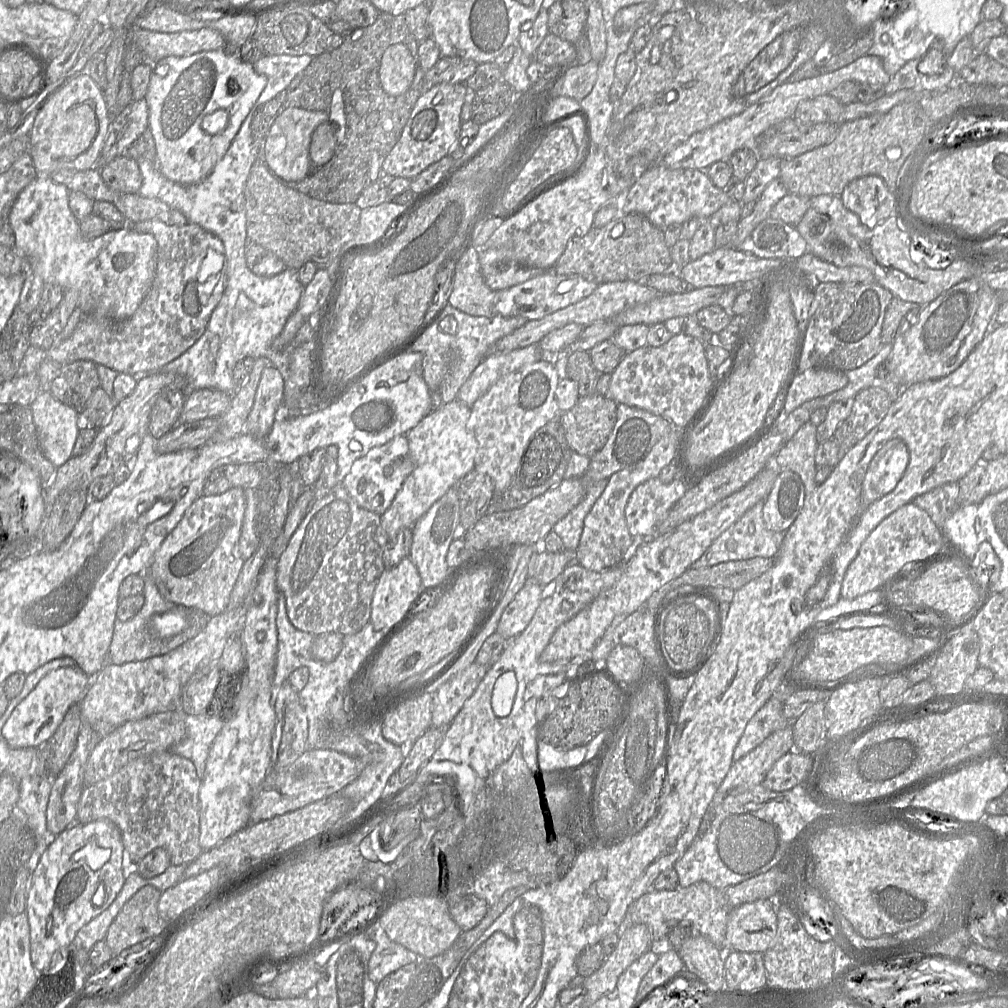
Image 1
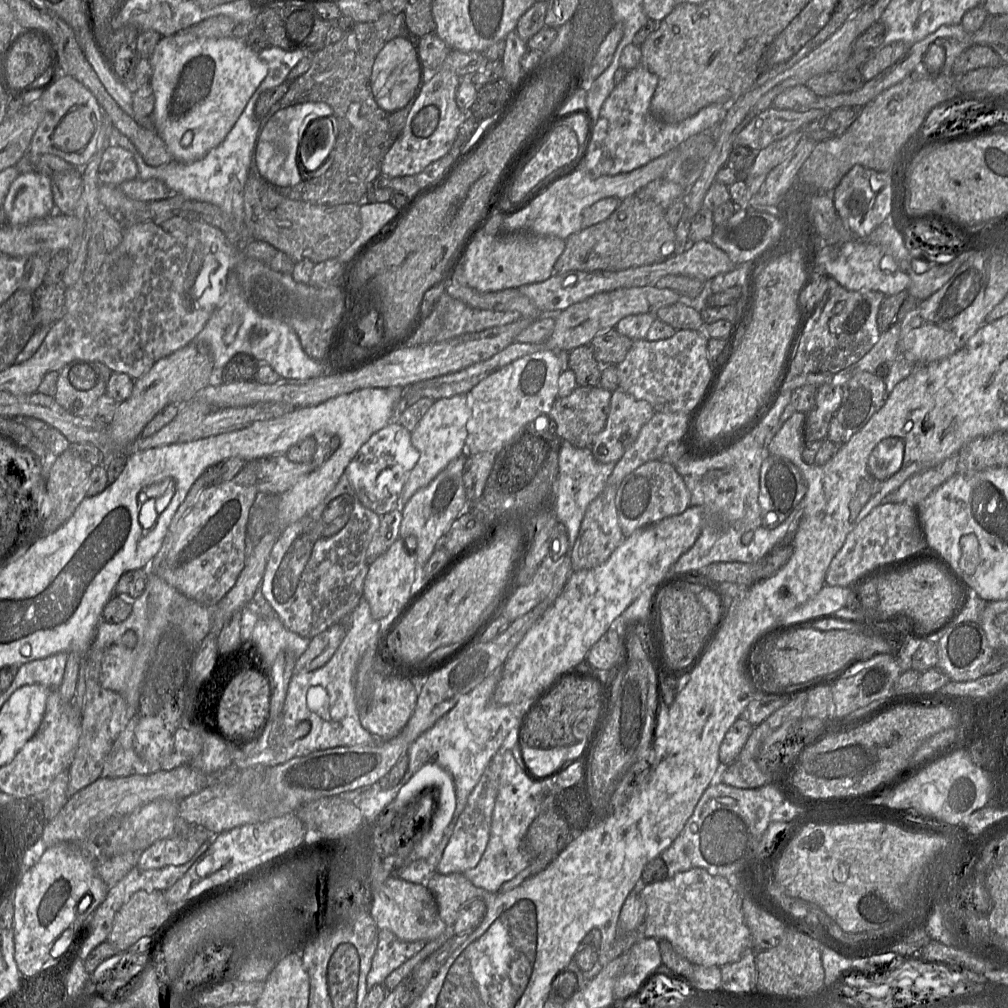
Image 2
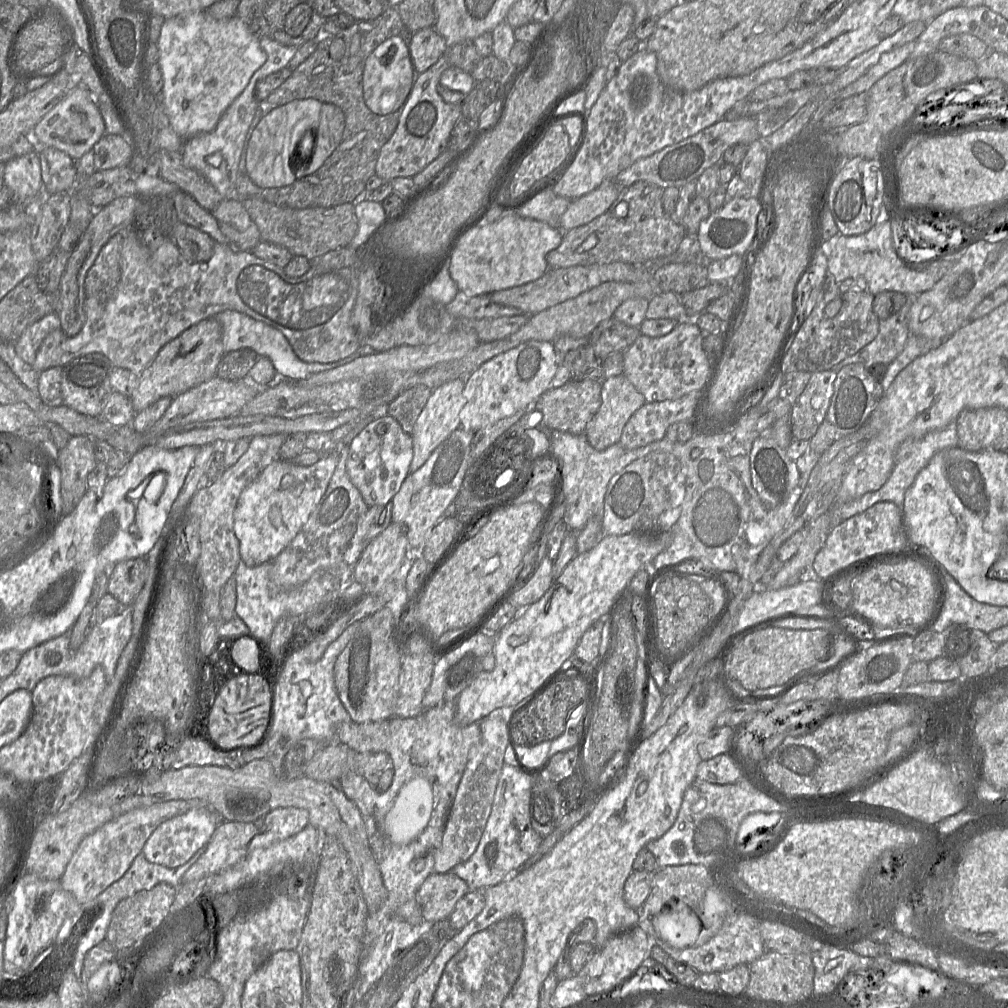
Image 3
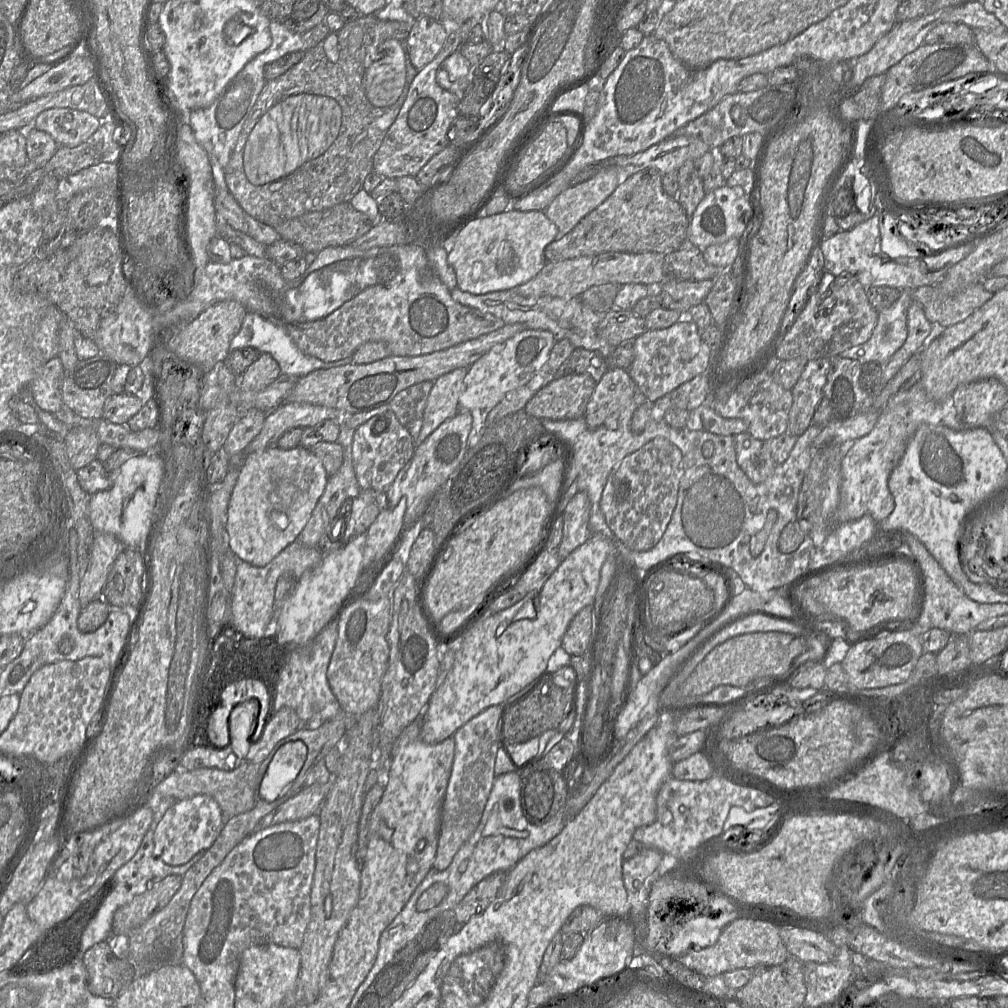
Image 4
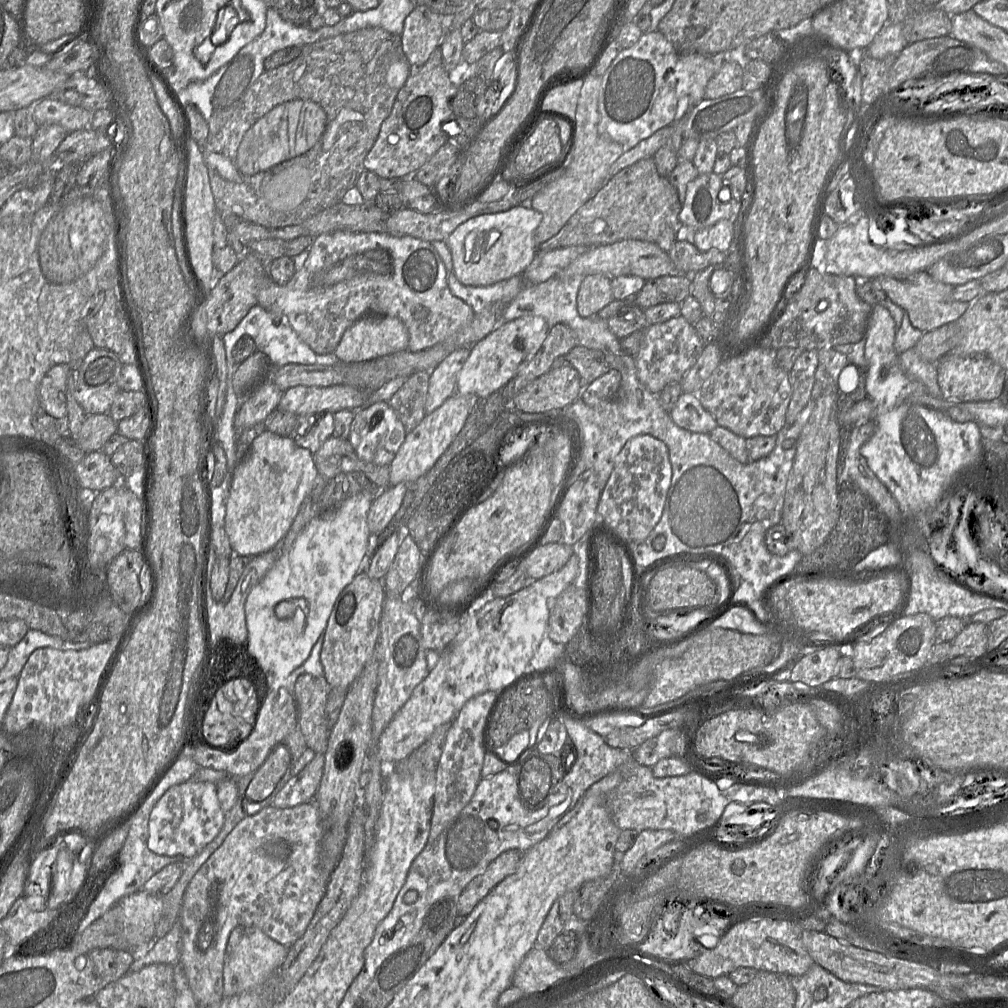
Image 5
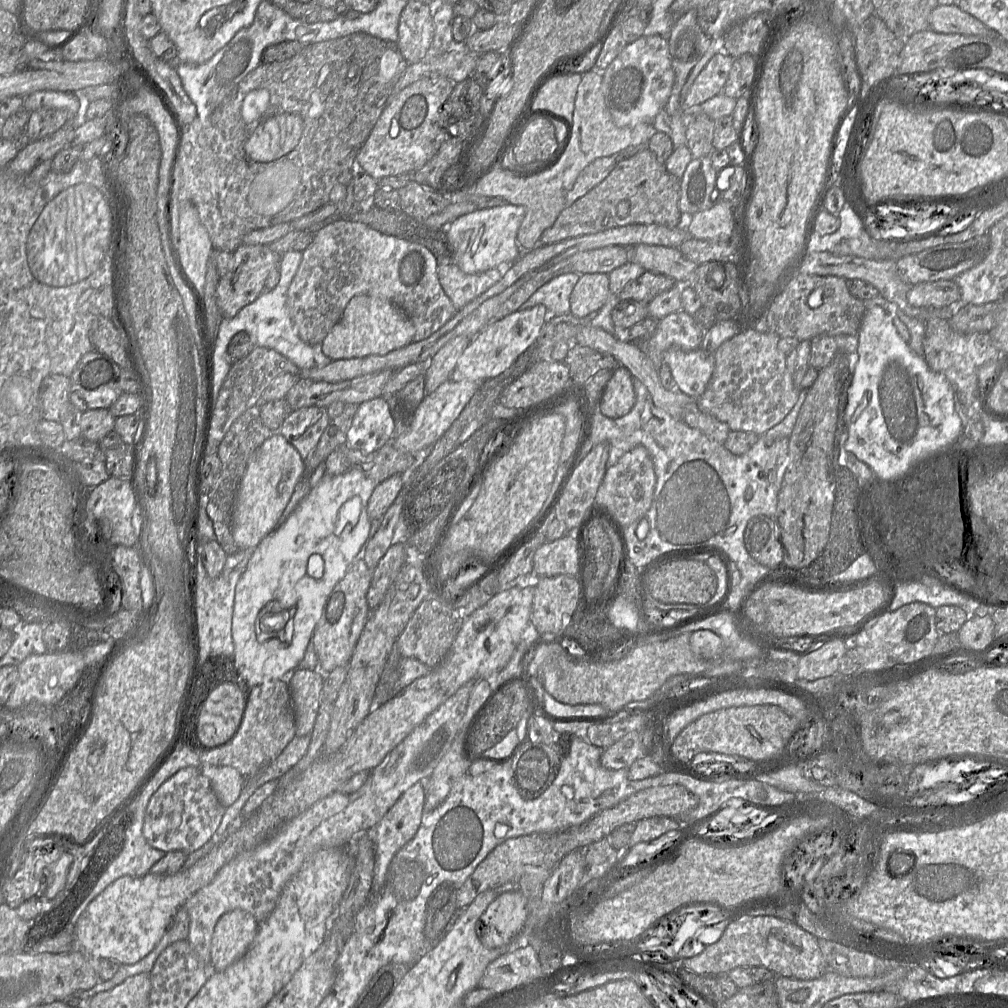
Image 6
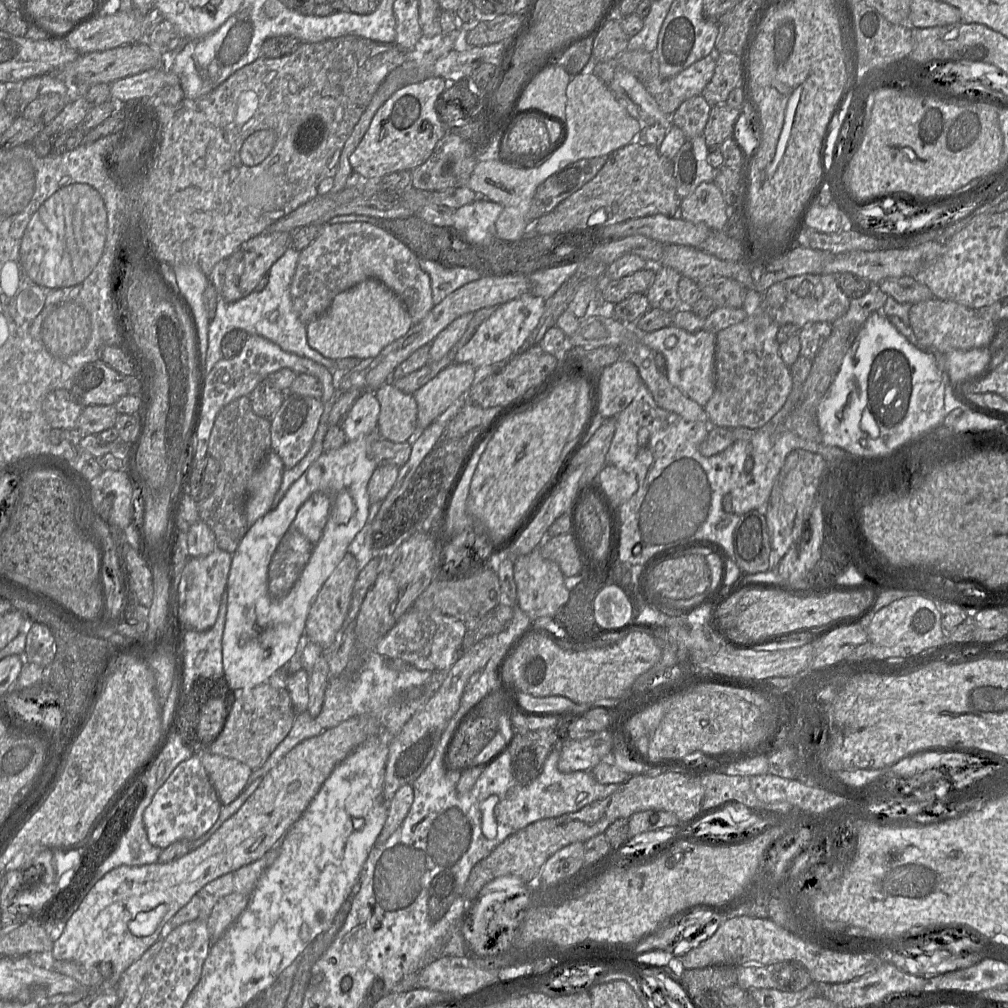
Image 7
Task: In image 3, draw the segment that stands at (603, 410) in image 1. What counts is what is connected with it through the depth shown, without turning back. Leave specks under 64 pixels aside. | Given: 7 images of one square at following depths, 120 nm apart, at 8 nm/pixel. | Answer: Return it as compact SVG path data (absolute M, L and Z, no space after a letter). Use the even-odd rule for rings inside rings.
M570 380L561 387L551 387L537 400L535 409L543 415L545 424L551 430L567 432L573 435L585 434L586 425L601 405L601 381Z

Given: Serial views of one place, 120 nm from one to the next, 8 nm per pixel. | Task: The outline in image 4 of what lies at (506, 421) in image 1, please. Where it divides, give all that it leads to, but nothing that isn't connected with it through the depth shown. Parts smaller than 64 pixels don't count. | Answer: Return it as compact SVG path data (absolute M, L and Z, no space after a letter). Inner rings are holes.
M526 328L493 346L467 371L459 397L459 411L490 411L508 393L527 384L546 364L555 338L550 331Z

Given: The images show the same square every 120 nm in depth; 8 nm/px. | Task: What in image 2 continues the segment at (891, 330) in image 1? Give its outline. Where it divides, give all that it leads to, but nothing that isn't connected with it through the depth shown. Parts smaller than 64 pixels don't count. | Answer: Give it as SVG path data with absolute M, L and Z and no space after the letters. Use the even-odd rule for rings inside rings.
M907 290L886 296L879 306L876 318L879 332L885 332L894 324L901 324L904 316L917 304L918 301Z

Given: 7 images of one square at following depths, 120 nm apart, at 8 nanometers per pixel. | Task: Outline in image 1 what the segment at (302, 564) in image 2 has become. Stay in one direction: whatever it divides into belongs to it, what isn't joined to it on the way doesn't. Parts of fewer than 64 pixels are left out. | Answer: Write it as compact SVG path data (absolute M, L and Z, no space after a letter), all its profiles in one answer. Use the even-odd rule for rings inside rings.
M342 482L322 499L314 499L277 558L277 587L285 596L287 616L295 628L314 636L329 632L350 635L370 622L374 589L387 568L383 553L389 537L382 528L380 516L360 507Z

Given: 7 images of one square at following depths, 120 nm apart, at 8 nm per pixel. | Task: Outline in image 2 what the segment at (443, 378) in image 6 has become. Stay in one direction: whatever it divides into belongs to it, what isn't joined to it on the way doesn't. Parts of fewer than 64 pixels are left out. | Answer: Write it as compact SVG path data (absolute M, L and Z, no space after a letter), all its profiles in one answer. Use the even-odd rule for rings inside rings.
M466 394L434 401L410 433L411 443L419 452L419 459L405 482L395 508L403 508L417 491L426 487L453 459L465 455L468 418Z

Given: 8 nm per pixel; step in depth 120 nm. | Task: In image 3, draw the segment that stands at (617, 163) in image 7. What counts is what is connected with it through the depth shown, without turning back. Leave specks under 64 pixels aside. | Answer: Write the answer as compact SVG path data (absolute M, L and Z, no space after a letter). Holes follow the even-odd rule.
M647 181L622 187L617 200L604 214L563 233L561 244L547 255L549 268L611 262L653 264L674 254L686 230L681 221L675 220L664 210L663 190Z

